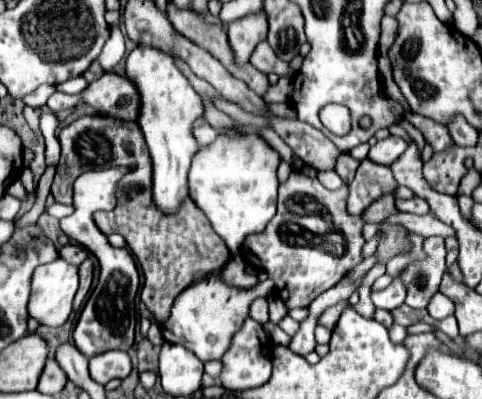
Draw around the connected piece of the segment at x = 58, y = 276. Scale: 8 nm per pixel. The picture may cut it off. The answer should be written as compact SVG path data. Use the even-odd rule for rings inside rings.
M56 259L34 271L28 313L40 325L60 327L72 313L72 299L78 291L78 267Z

